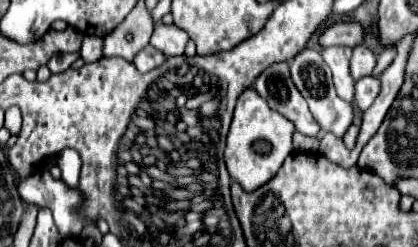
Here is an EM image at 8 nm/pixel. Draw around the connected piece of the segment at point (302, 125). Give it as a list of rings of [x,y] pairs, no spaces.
[[[288,61],[274,63],[266,71],[262,71],[254,81],[254,89],[268,101],[272,109],[294,121],[296,131],[310,137],[316,137],[320,133],[316,119],[308,111],[306,99],[292,83]]]

